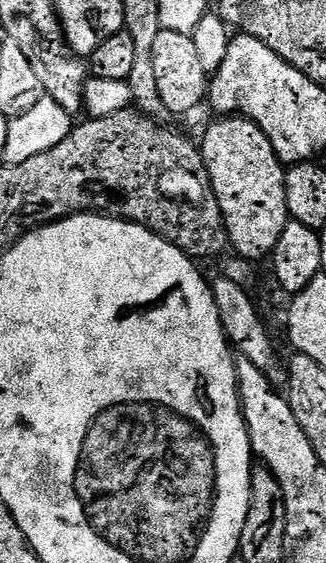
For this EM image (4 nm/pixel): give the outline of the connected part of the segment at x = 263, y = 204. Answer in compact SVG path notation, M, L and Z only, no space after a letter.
M223 116L215 121L219 122L204 132L201 149L217 204L221 204L227 241L240 258L266 259L274 254L277 240L281 240L281 232L285 232L289 221L284 163L273 152L273 144L269 144L265 132L248 118Z

